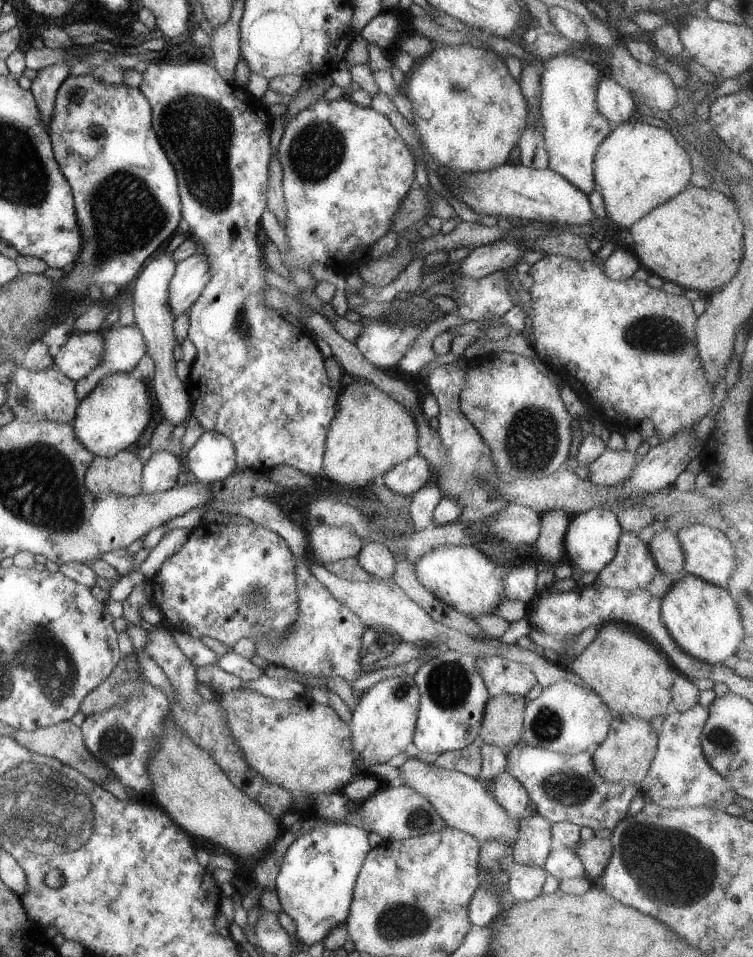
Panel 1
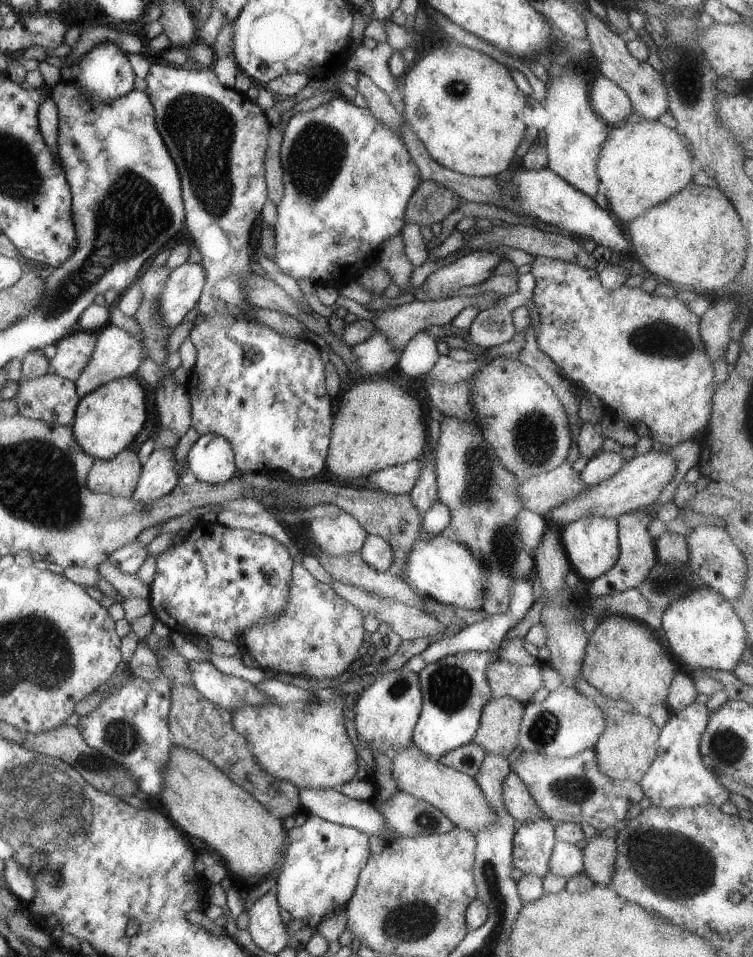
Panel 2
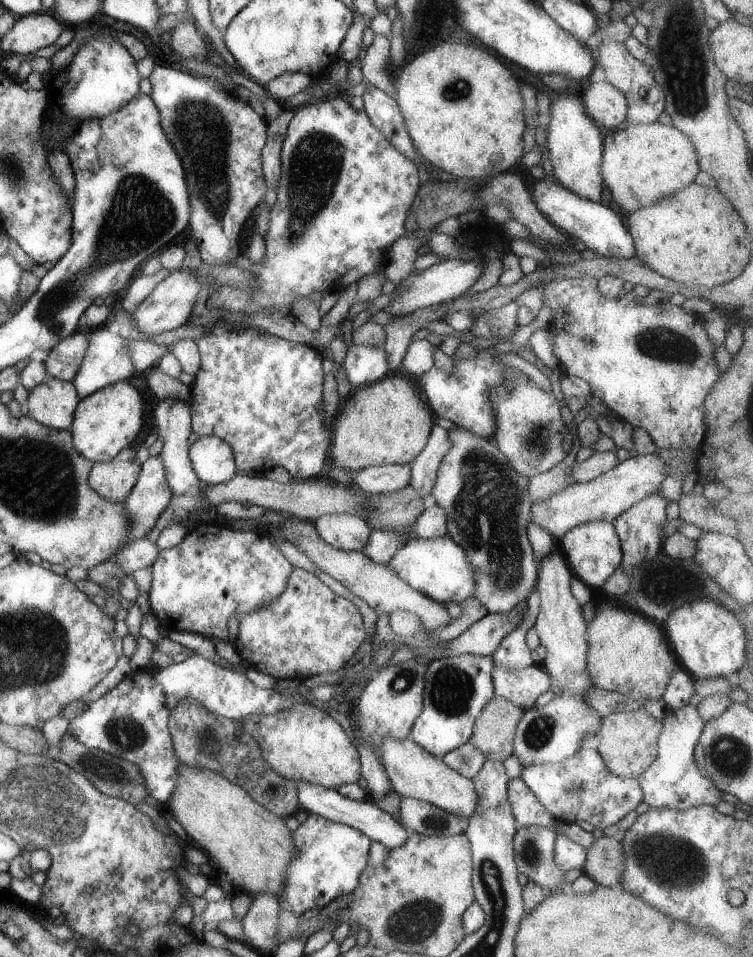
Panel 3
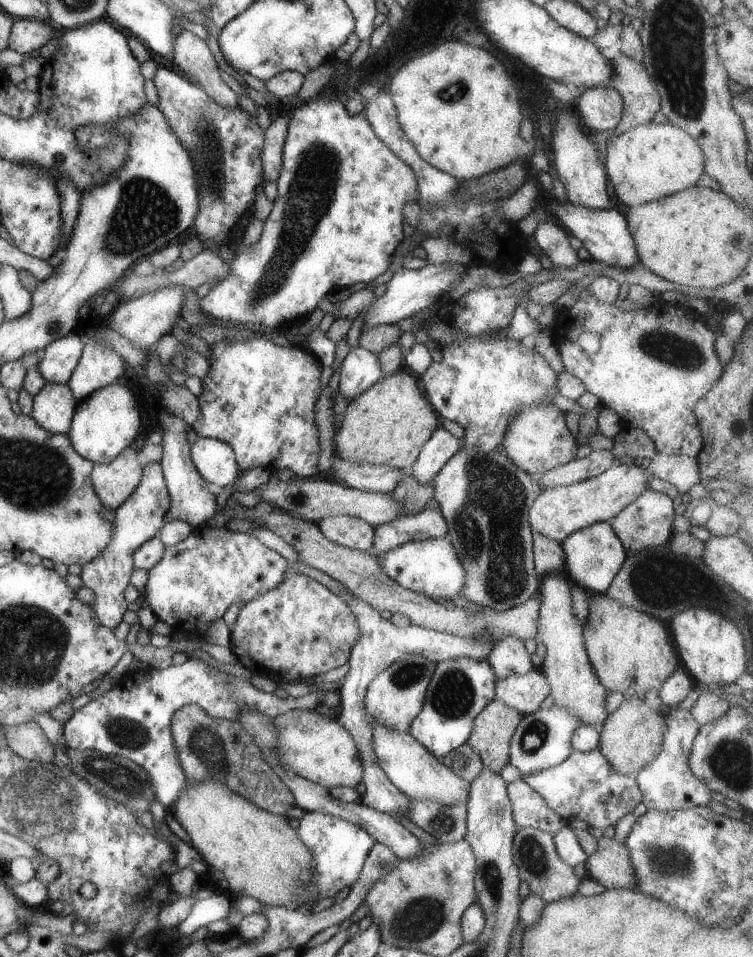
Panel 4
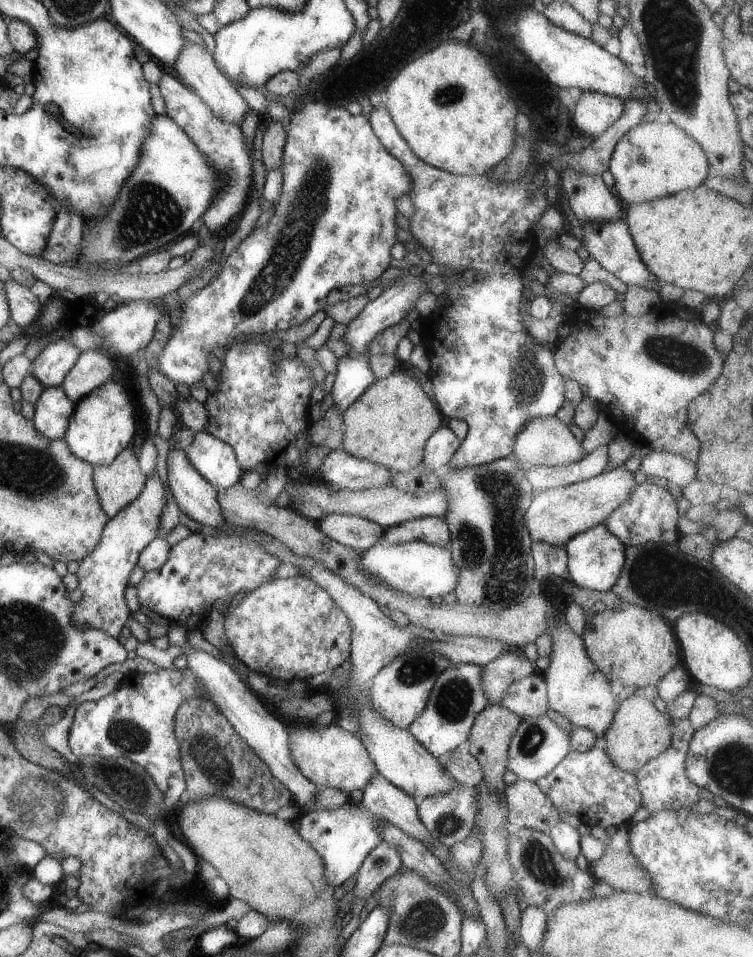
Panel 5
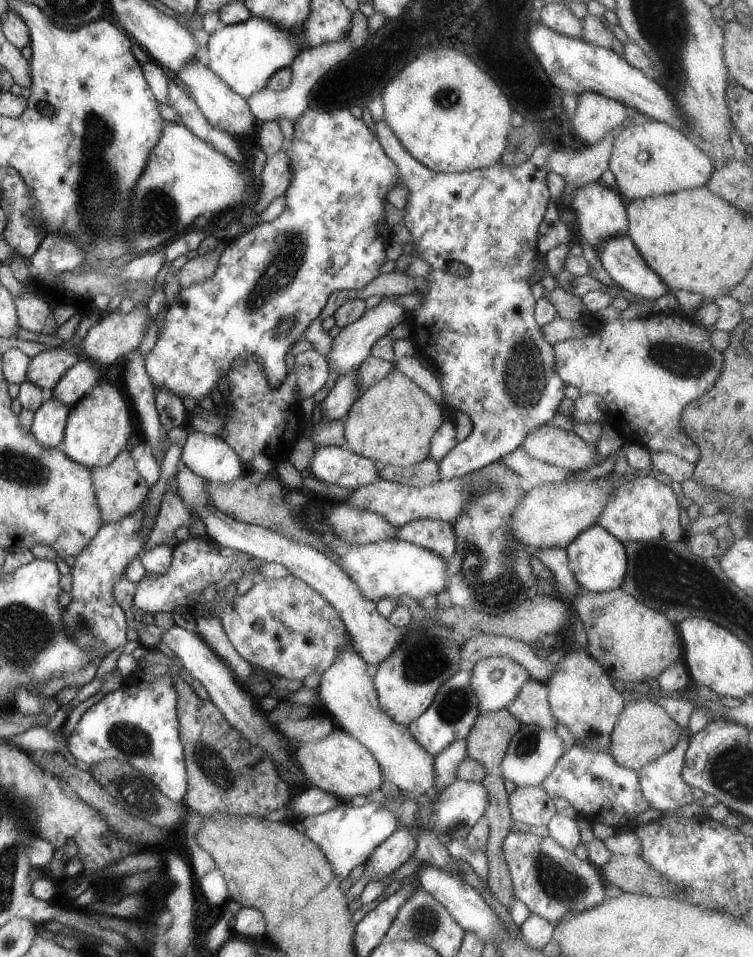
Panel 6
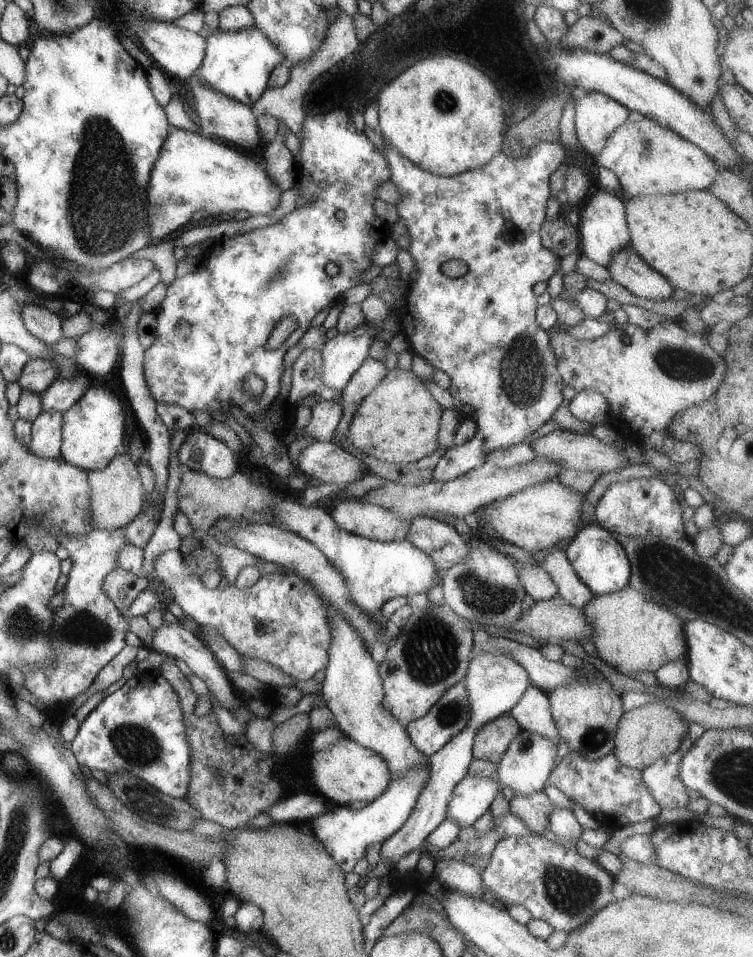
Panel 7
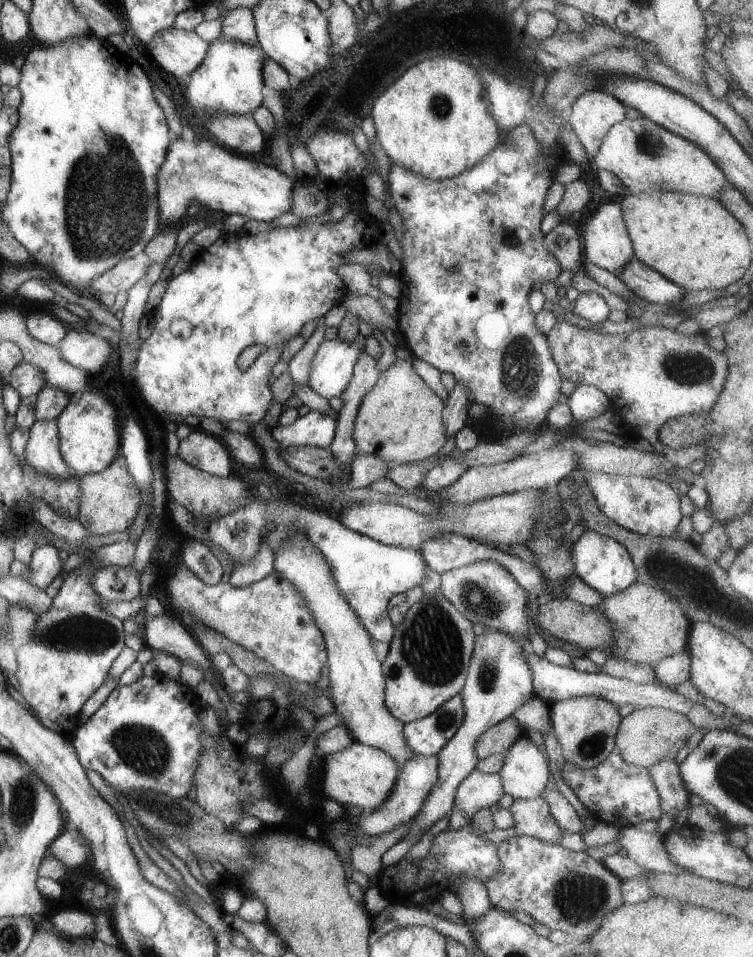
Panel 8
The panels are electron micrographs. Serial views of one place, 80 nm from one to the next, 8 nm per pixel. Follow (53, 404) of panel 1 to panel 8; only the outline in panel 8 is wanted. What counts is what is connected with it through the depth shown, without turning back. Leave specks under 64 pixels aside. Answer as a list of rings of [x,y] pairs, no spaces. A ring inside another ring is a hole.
[[[38,420],[30,428],[30,438],[22,458],[36,470],[36,472],[46,472],[48,476],[56,476],[56,482],[62,478],[74,478],[75,473],[64,462],[59,450],[58,430],[56,420]]]

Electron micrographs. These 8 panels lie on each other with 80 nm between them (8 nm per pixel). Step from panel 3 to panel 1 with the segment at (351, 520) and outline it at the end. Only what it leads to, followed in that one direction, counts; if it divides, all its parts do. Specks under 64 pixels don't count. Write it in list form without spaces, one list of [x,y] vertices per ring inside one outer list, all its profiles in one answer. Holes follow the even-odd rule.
[[[319,524],[308,530],[308,533],[309,549],[314,562],[322,565],[356,557],[366,543],[353,529],[346,527]]]

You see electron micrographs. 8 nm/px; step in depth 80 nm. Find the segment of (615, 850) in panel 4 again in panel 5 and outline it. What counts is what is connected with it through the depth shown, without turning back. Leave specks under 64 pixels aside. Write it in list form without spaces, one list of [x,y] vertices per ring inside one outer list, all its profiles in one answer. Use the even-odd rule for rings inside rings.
[[[606,843],[604,854],[588,864],[594,878],[616,891],[643,893],[652,890],[646,869],[630,851],[615,851]]]

